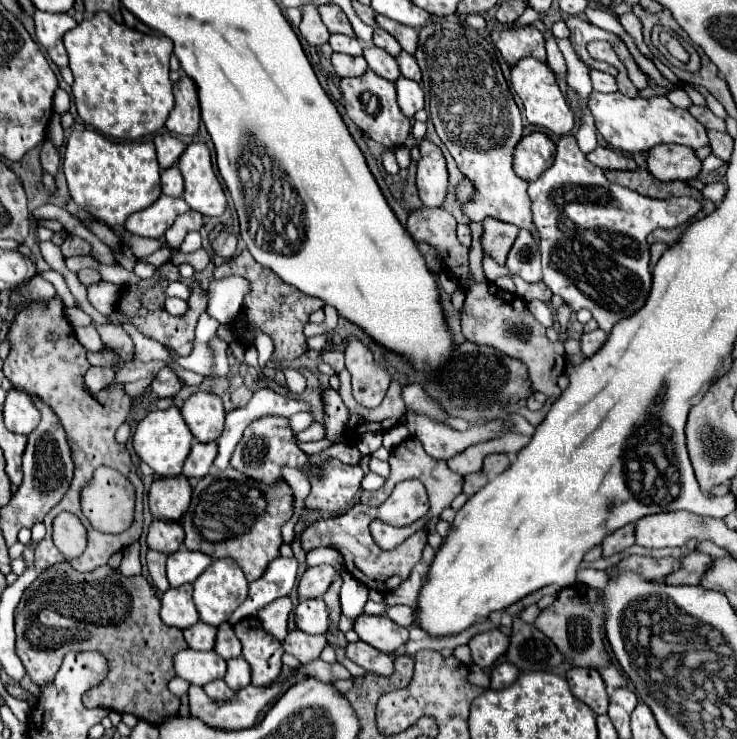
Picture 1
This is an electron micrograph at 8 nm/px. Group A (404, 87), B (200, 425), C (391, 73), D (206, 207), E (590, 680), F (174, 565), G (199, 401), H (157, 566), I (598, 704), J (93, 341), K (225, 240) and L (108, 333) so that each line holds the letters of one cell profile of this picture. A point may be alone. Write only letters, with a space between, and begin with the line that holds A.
A
B G
C
D
E I
F
H
J
K
L

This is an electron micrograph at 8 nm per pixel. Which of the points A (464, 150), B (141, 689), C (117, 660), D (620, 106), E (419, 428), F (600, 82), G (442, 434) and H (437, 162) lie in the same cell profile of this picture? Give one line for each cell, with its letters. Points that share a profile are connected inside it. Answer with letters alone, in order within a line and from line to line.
A
B C
D
E G
F
H

